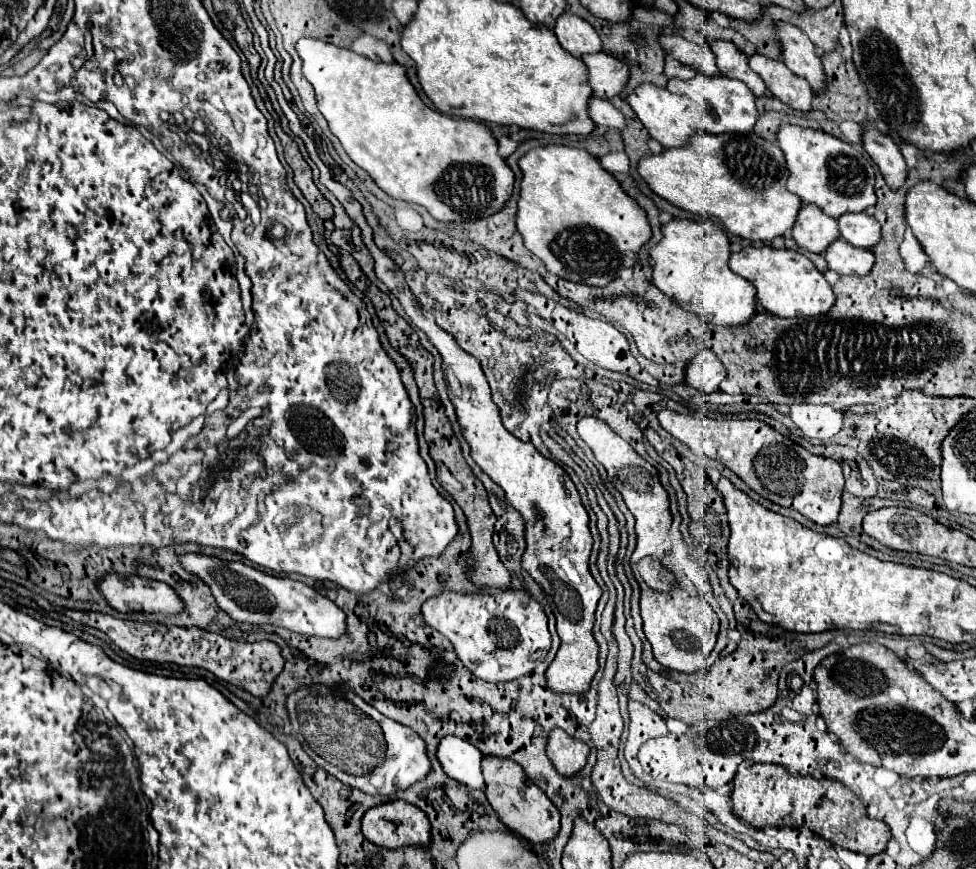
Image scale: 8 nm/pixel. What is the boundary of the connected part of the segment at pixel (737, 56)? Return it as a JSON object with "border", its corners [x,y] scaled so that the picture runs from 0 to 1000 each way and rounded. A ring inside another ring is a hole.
{"border":[[[730,48],[730,60],[734,64],[734,74],[738,78],[738,85],[744,90],[754,90],[760,92],[770,108],[775,108],[775,113],[787,108],[785,97],[779,92],[779,87],[775,83],[768,81],[766,76],[766,64],[762,60],[758,60],[750,48]]]}

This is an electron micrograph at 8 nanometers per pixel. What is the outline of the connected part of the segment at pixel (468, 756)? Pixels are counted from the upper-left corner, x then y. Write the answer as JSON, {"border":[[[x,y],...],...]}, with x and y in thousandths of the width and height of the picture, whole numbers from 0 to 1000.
{"border":[[[455,847],[449,854],[447,872],[451,875],[455,888],[461,895],[482,907],[496,909],[496,895],[494,895],[494,881],[492,881],[494,865],[488,858],[484,858],[482,854],[469,847]]]}

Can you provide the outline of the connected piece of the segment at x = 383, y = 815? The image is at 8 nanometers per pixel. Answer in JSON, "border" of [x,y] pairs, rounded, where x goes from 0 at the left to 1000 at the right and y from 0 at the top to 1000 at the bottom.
{"border":[[[400,921],[379,930],[371,939],[371,960],[393,976],[410,976],[416,971],[436,974],[441,969],[436,937],[414,921]]]}

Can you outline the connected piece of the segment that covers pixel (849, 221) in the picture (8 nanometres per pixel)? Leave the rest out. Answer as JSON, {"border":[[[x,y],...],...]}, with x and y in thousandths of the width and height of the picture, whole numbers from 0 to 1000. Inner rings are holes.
{"border":[[[865,246],[865,251],[859,251],[859,260],[863,274],[881,285],[893,285],[904,274],[900,253],[889,246]]]}

